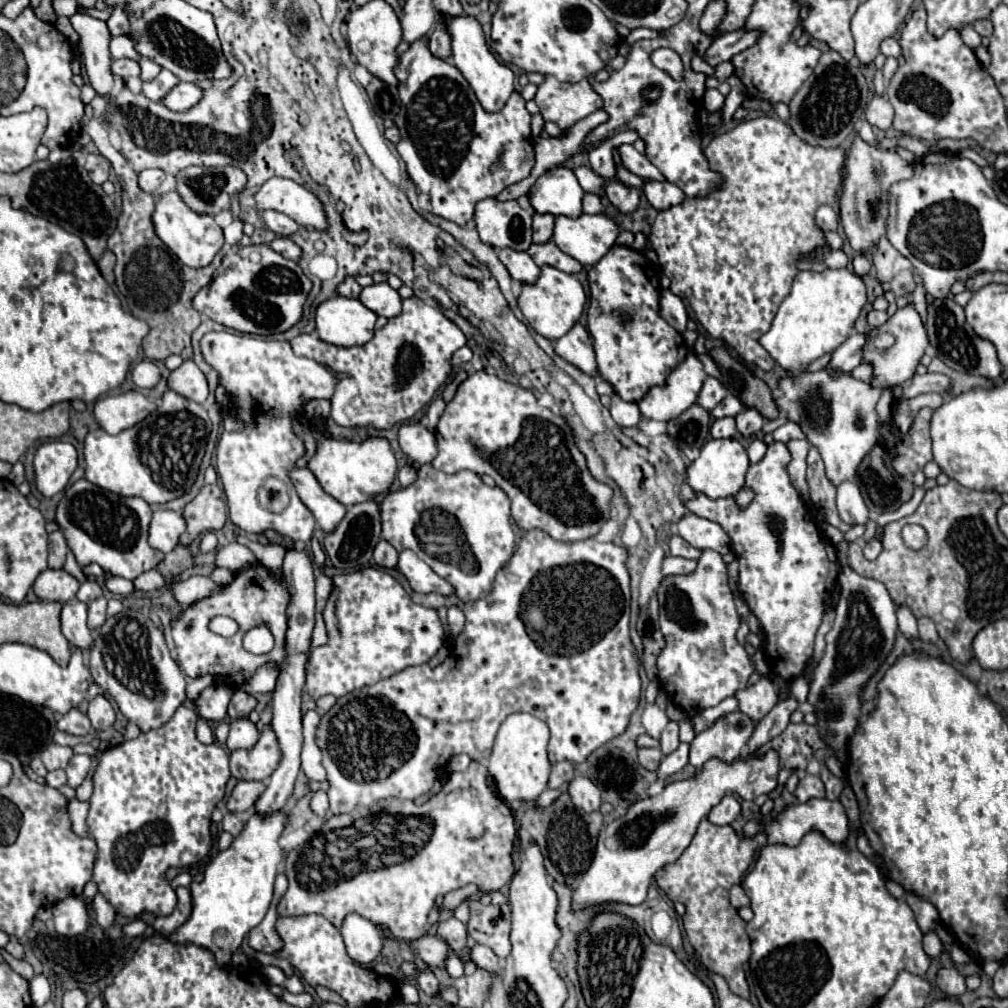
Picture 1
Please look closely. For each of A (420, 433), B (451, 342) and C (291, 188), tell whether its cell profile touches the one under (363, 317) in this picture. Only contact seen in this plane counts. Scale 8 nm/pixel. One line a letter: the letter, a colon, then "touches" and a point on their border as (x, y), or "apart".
A: apart
B: touches (343, 346)
C: apart

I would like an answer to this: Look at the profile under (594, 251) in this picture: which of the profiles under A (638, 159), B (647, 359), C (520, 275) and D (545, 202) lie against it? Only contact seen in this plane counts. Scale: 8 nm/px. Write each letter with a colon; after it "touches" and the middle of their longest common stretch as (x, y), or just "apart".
A: apart
B: touches (601, 256)
C: apart
D: touches (569, 217)

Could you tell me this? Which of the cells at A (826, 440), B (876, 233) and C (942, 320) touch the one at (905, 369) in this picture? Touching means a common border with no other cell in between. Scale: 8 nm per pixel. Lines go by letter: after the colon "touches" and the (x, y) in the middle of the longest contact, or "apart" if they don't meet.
A: touches (874, 386)
B: apart
C: touches (926, 335)

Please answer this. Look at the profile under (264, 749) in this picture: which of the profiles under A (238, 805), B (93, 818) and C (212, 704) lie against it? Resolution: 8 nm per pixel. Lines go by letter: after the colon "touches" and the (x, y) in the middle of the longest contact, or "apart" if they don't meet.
A: touches (252, 780)
B: touches (229, 764)
C: apart

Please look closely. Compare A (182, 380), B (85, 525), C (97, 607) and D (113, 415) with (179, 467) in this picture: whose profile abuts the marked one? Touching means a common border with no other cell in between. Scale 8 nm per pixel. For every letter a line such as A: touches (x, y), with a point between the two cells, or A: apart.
A: touches (185, 396)
B: touches (118, 494)
C: apart
D: touches (131, 426)

